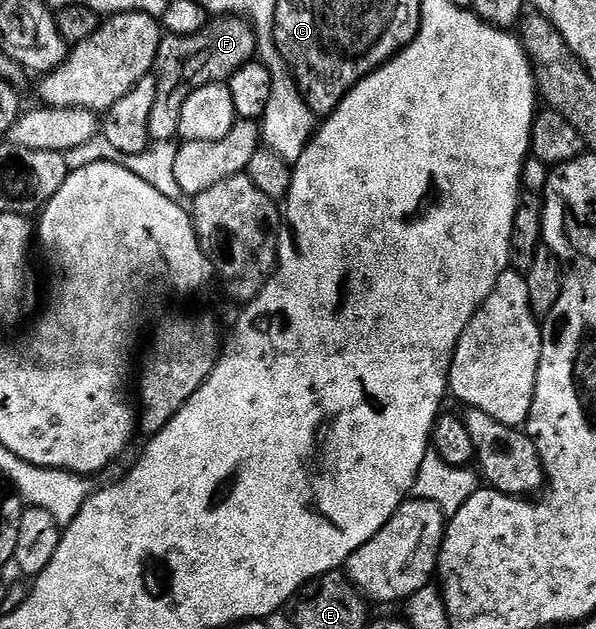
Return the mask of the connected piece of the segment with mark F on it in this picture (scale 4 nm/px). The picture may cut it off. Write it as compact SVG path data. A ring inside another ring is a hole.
M219 16L210 19L209 24L199 30L199 34L166 35L159 46L155 65L157 97L151 110L150 141L174 139L179 126L179 110L183 110L186 98L195 90L199 90L199 86L227 82L257 55L257 40L253 27L248 20L240 16Z

